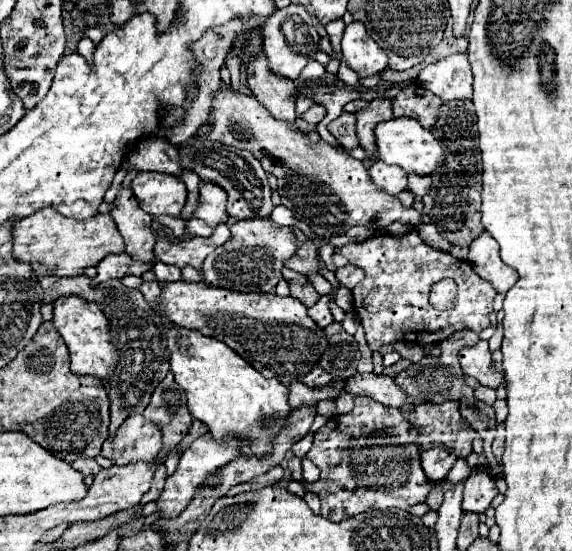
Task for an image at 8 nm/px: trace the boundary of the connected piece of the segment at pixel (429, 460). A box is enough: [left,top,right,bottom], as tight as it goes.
[420,447,458,483]

